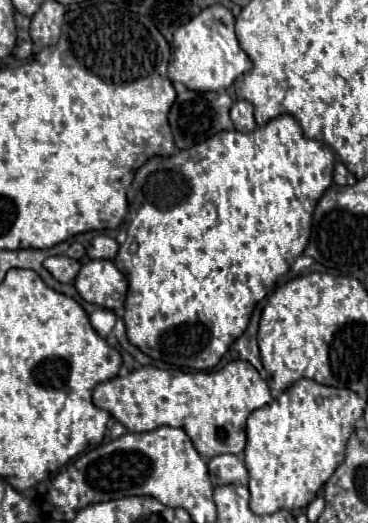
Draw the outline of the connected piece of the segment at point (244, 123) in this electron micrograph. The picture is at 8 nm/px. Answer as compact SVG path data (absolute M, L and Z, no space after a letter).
M238 101L231 107L231 119L237 131L253 131L255 125L254 107L248 101Z

